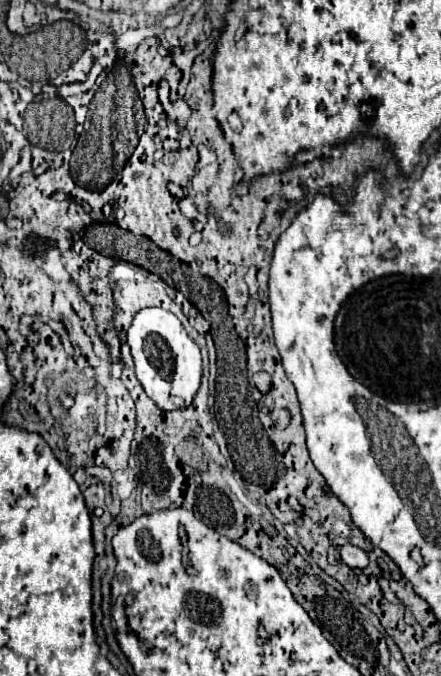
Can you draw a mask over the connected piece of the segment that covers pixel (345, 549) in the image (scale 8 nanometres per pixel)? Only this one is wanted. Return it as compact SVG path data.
M345 544L341 546L341 558L347 566L351 566L353 570L355 568L367 568L369 564L369 556L365 550L361 550L359 546L353 546L353 544Z

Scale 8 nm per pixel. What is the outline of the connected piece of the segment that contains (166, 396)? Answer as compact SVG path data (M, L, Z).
M145 308L135 314L127 332L127 342L135 360L135 374L147 396L163 410L179 410L193 404L201 386L201 352L187 336L179 318L163 308Z

